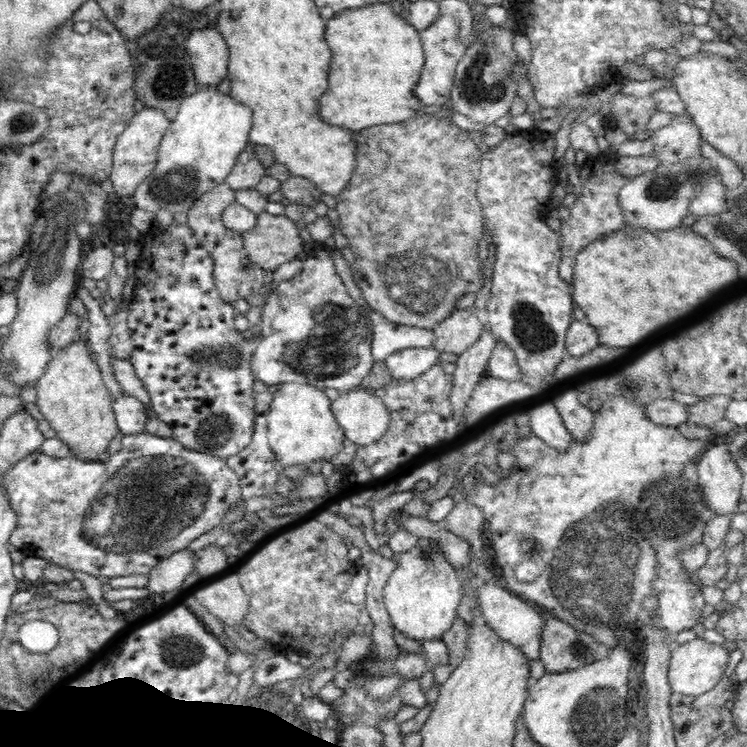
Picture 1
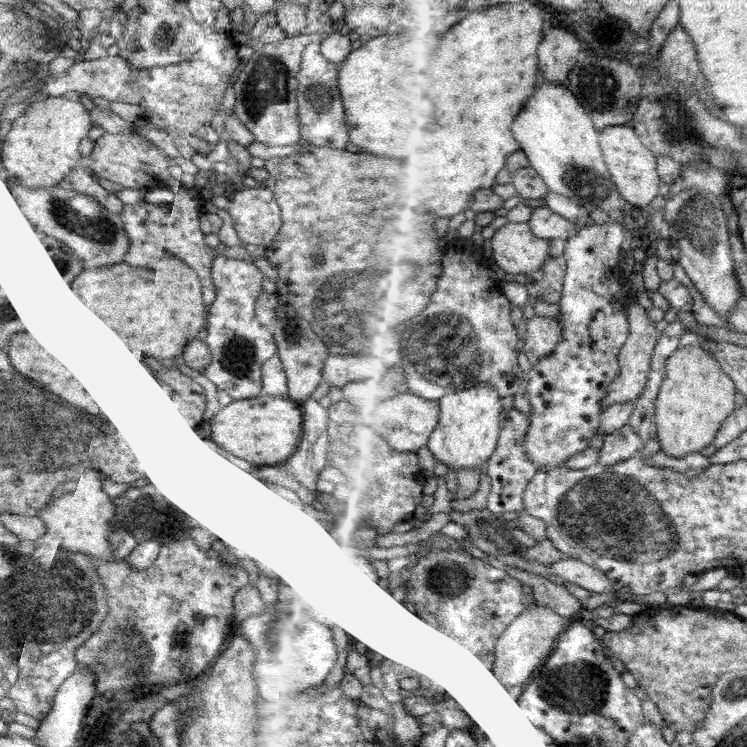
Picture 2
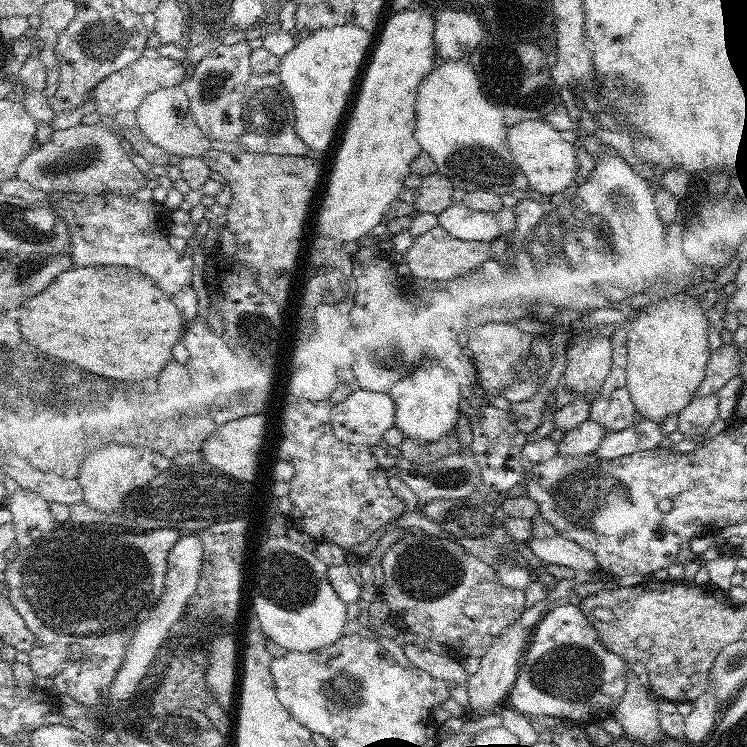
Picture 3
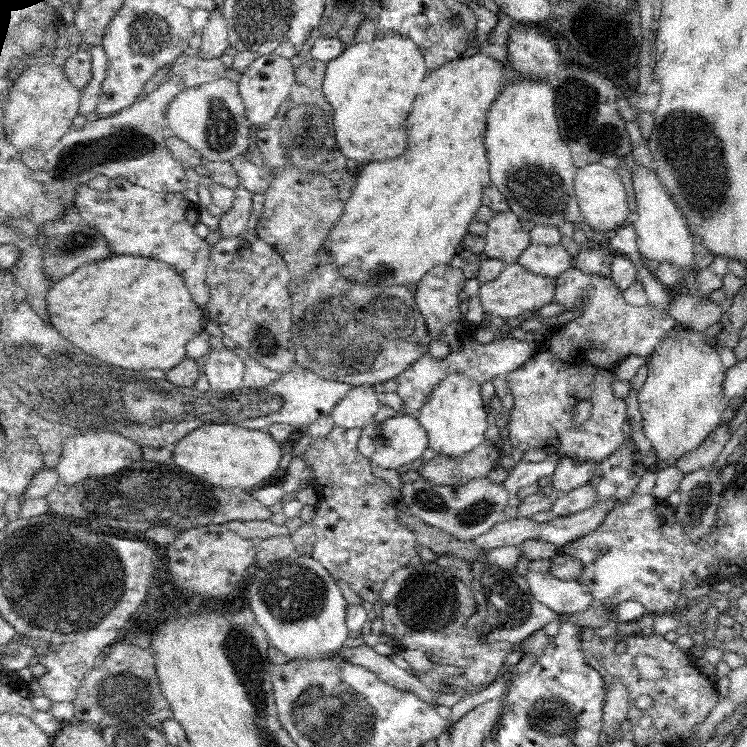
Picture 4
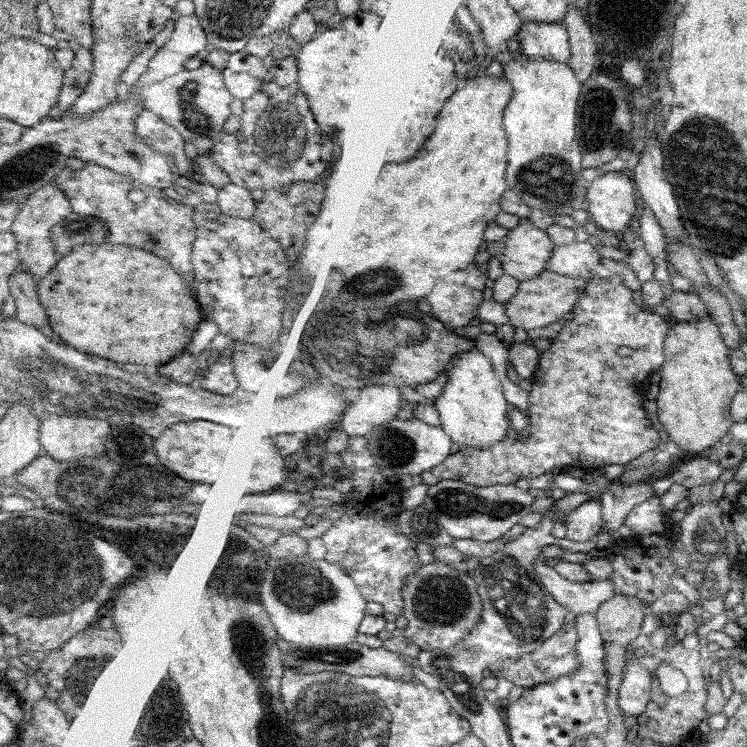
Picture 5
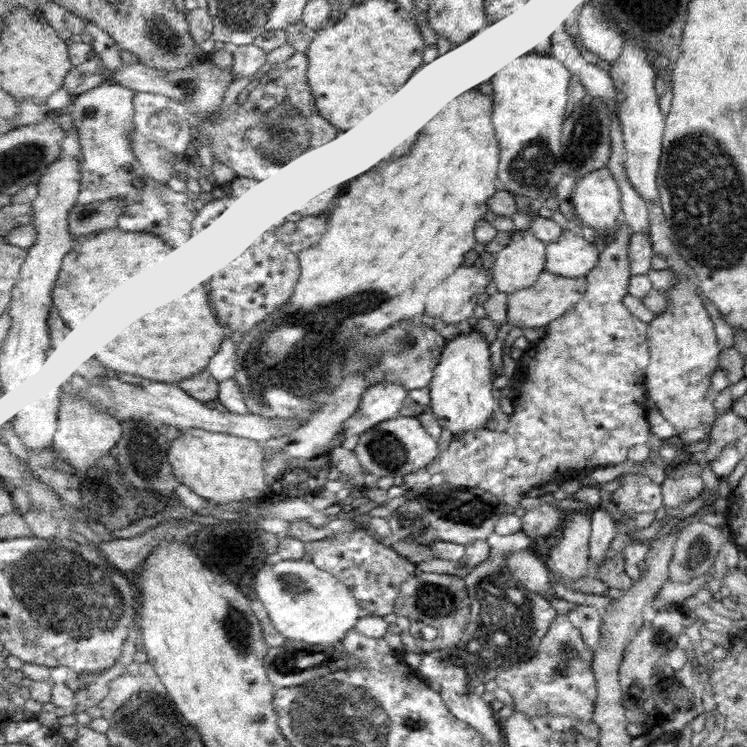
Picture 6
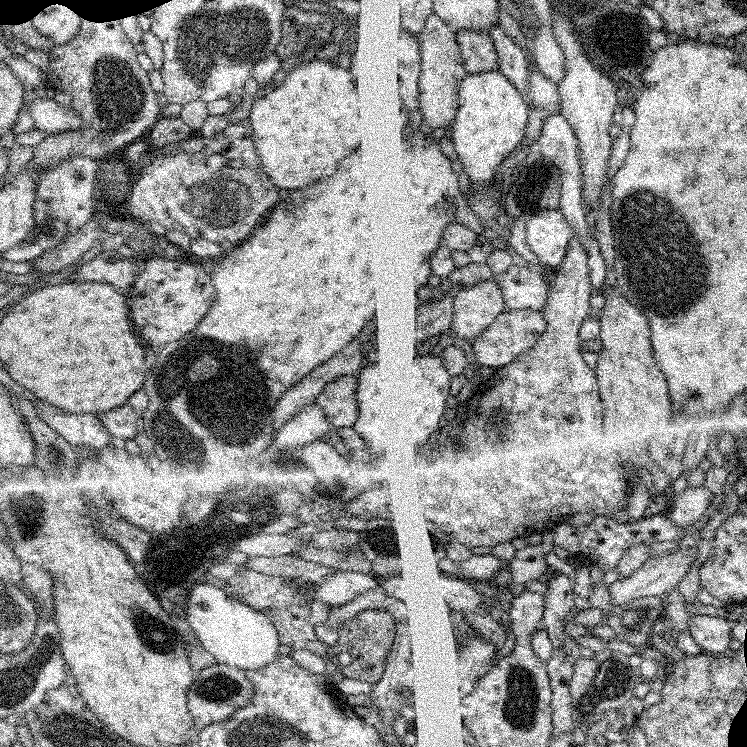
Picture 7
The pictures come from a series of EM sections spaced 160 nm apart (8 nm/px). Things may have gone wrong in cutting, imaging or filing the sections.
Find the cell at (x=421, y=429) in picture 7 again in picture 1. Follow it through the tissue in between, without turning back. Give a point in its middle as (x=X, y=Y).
(x=299, y=430)

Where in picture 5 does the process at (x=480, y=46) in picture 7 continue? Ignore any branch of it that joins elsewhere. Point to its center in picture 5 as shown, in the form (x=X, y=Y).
(x=539, y=41)

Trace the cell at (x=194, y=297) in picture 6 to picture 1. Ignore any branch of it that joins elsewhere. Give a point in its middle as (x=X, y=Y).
(x=637, y=290)

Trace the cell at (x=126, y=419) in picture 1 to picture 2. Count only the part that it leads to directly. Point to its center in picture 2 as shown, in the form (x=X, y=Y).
(x=626, y=444)

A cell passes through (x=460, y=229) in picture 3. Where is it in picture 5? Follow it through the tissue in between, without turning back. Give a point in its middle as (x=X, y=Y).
(x=580, y=261)

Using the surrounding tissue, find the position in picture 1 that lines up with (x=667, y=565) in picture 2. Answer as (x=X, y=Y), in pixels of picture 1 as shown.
(x=102, y=552)

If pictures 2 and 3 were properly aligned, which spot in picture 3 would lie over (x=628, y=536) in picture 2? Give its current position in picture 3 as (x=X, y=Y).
(x=612, y=517)

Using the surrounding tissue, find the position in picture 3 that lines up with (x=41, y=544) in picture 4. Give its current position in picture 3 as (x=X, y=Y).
(x=62, y=553)

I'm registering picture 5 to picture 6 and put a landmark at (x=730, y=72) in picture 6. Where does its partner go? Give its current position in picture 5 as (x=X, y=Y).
(x=731, y=64)

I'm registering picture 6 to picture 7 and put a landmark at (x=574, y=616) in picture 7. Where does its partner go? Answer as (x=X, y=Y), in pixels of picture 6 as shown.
(x=615, y=574)

